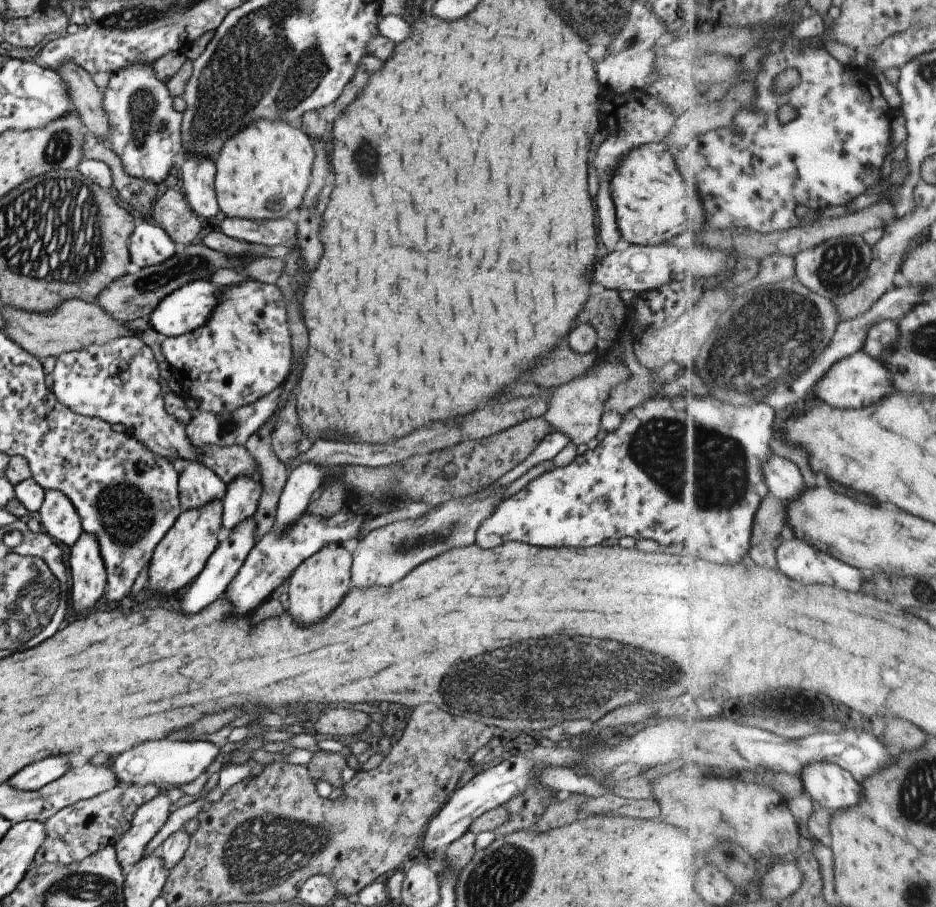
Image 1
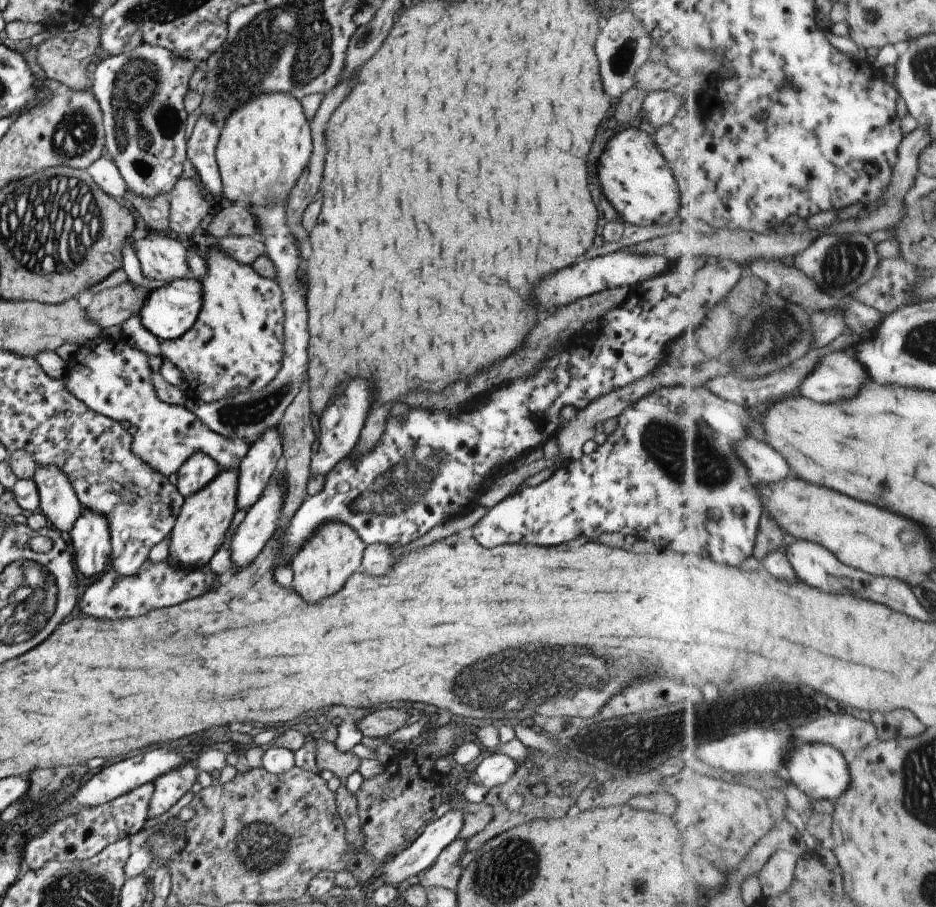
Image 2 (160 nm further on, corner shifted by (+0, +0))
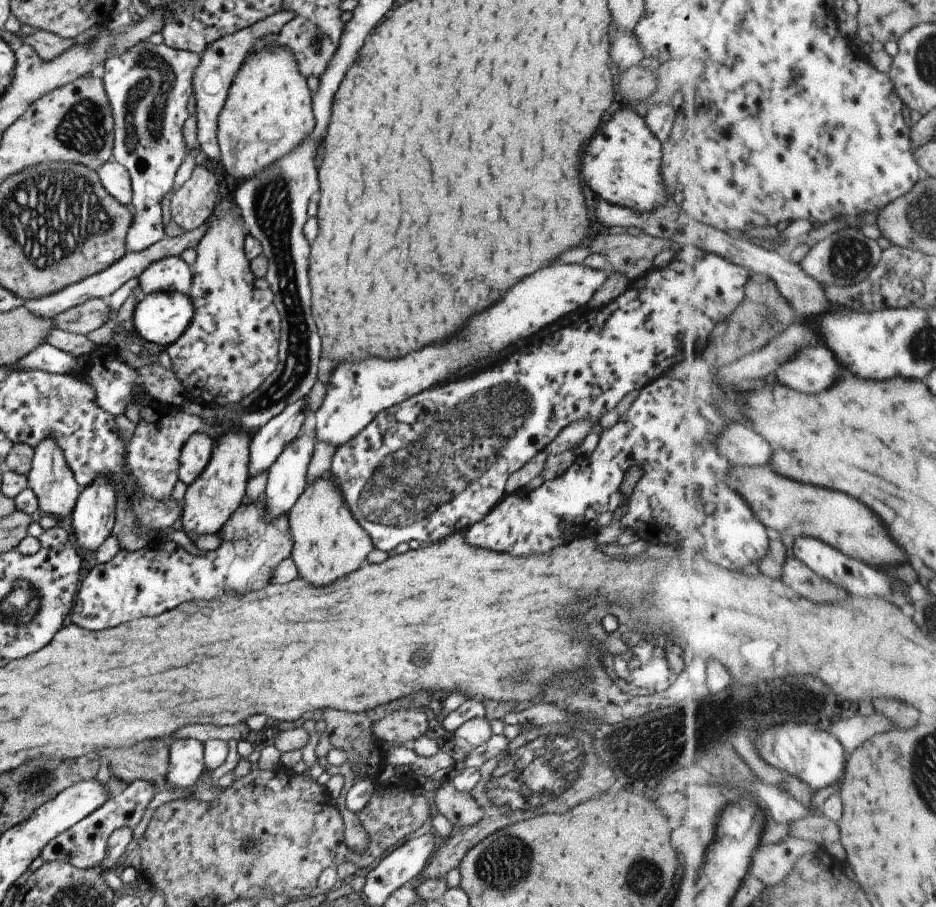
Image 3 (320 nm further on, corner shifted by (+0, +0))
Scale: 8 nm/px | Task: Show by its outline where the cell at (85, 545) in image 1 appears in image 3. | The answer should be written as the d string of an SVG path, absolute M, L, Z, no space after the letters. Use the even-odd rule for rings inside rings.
M100 476L83 488L72 511L72 528L78 545L96 552L111 536L115 524L117 500L114 484Z

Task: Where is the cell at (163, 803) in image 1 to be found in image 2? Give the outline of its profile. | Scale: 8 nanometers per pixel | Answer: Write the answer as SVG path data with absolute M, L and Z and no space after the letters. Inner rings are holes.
M186 761L161 774L153 782L155 789L149 802L147 820L170 810L186 792L192 790L192 786L198 781L199 774L196 770L195 761Z

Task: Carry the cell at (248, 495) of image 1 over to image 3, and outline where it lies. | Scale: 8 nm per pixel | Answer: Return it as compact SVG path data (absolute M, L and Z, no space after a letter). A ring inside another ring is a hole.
M298 400L254 434L249 445L248 478L269 471L284 448L300 436L307 416L306 400Z

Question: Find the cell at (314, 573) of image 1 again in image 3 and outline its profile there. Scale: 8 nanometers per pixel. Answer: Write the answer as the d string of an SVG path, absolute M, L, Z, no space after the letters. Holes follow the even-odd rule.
M330 475L307 484L296 504L292 506L292 510L288 512L288 518L292 533L290 556L298 574L308 582L312 582L314 586L326 586L338 580L340 576L358 570L366 563L366 557L375 548L368 533L352 516L338 484L330 478Z

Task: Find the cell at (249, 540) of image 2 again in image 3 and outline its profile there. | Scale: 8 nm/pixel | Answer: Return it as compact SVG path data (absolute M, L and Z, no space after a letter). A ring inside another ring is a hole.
M308 434L300 435L284 448L278 460L270 466L264 492L264 508L270 516L288 515L306 489L306 470L316 442Z

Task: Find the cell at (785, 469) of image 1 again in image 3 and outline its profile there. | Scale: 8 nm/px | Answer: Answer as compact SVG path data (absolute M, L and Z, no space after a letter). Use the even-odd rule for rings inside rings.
M731 422L717 439L720 454L733 466L770 464L772 446L746 423Z

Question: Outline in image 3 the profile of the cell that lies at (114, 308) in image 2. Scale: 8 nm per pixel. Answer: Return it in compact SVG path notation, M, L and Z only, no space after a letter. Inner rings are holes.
M108 297L94 298L58 314L53 319L56 329L71 334L88 335L89 332L101 328L110 320L111 310L108 299Z

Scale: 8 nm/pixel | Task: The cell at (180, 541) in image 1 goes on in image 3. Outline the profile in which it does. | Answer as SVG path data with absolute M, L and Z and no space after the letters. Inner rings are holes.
M246 431L226 432L214 440L212 456L204 471L188 486L183 498L182 529L190 540L217 535L222 526L240 508L246 495L250 438Z

